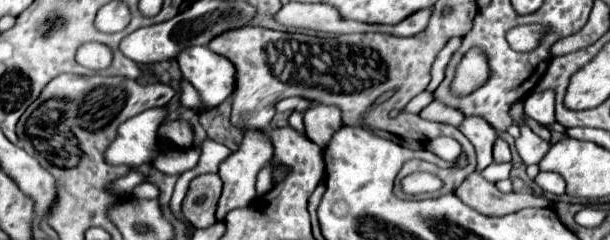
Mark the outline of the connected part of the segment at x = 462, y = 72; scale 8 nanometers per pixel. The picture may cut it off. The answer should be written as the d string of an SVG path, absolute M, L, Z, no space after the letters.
M471 48L467 50L467 54L463 56L461 64L455 70L451 90L455 96L467 96L475 88L479 88L479 84L487 82L487 76L489 76L489 64L485 52L481 48Z

